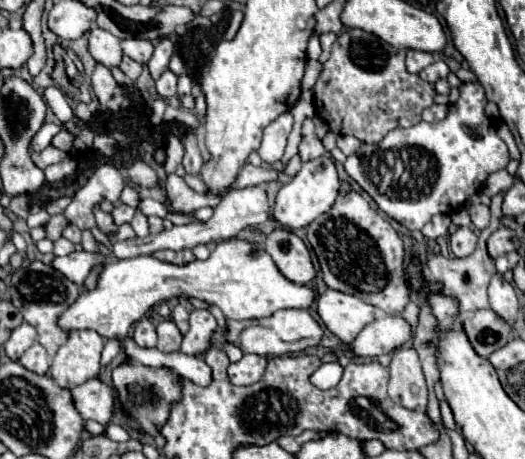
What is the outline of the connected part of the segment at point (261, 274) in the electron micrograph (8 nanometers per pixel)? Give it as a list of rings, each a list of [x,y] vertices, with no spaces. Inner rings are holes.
[[[234,237],[228,241],[220,241],[206,261],[196,259],[186,265],[172,265],[158,261],[150,255],[140,255],[118,263],[108,263],[100,273],[98,287],[90,293],[82,293],[78,301],[60,317],[58,323],[64,331],[92,329],[104,339],[118,337],[124,343],[126,355],[132,361],[140,365],[150,365],[150,359],[154,359],[154,367],[166,367],[196,385],[208,385],[212,381],[212,369],[204,363],[200,355],[184,355],[180,351],[162,353],[158,349],[138,347],[132,339],[128,339],[128,329],[132,327],[132,323],[144,317],[144,313],[152,305],[172,297],[196,297],[206,303],[214,303],[224,311],[228,319],[262,319],[278,309],[312,307],[316,291],[308,285],[298,285],[286,279],[272,261],[272,257],[258,243]]]

